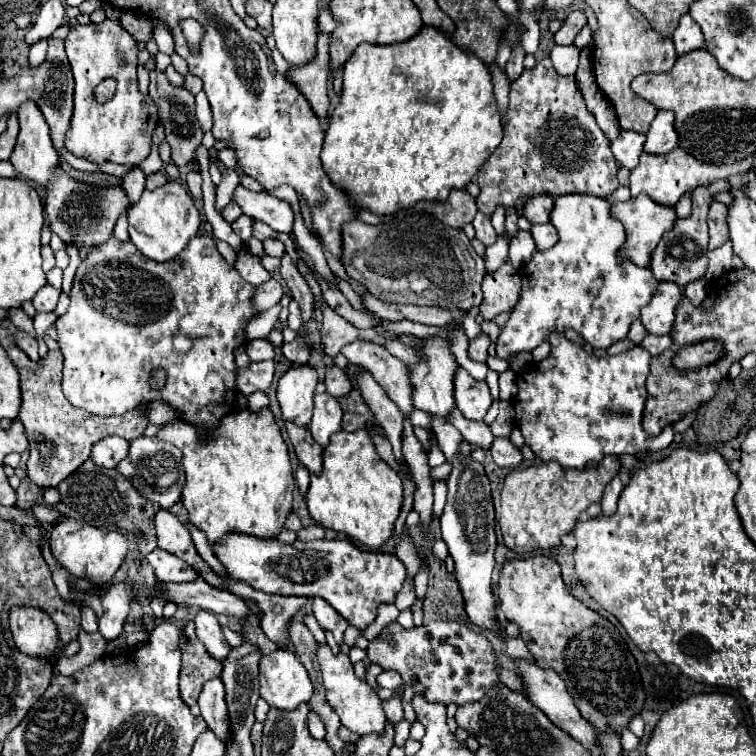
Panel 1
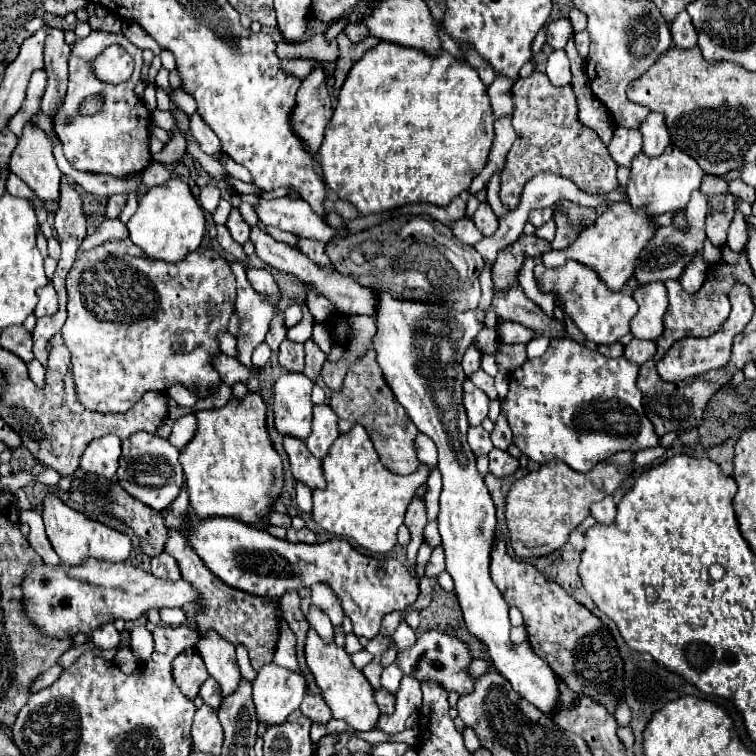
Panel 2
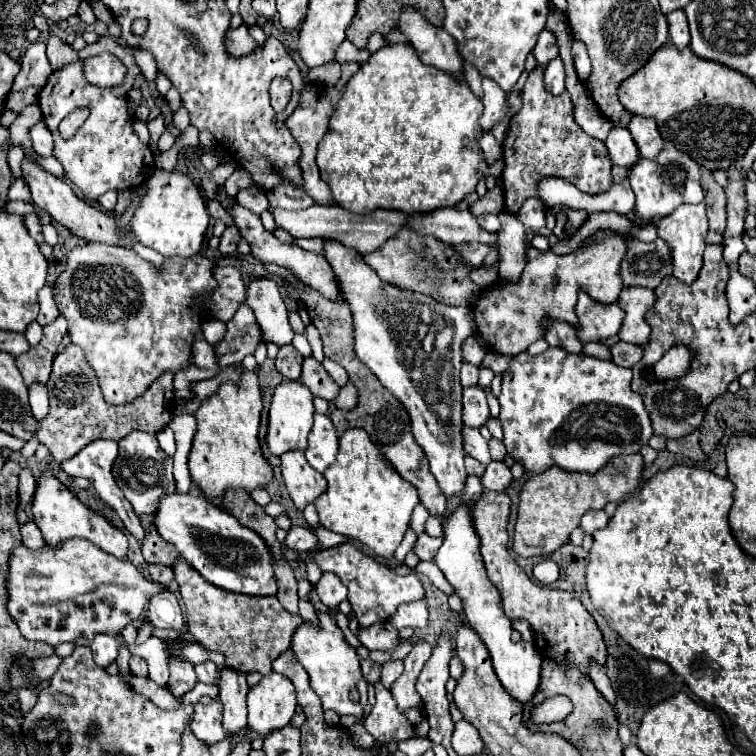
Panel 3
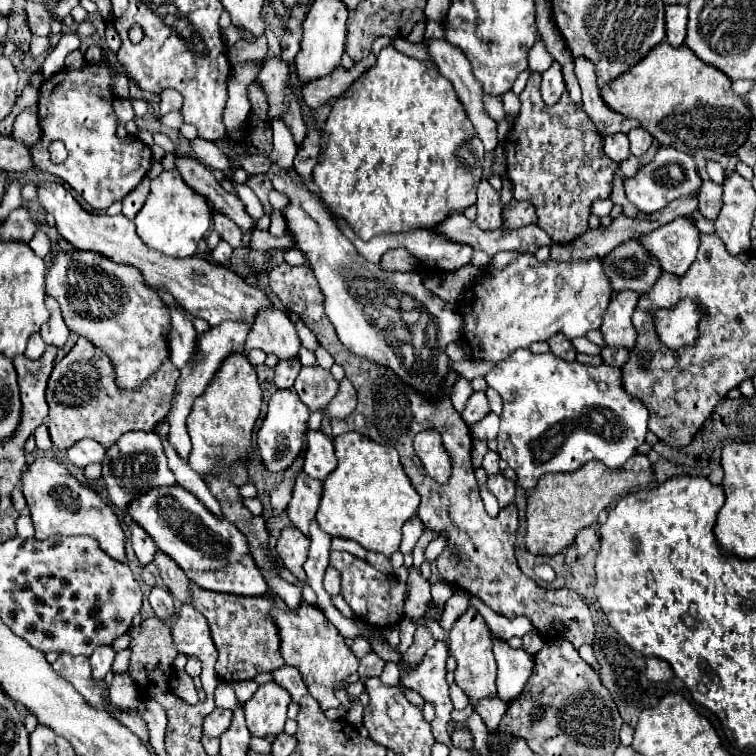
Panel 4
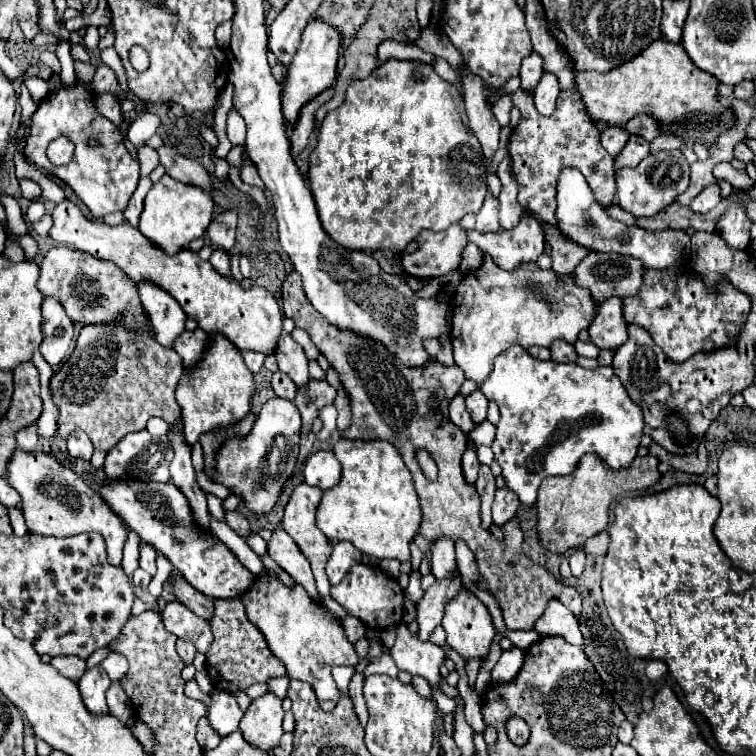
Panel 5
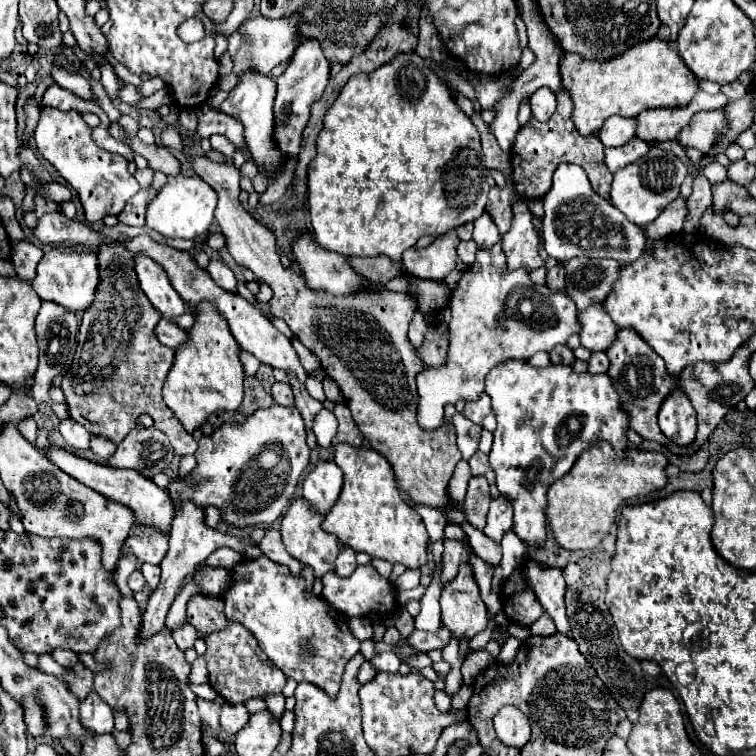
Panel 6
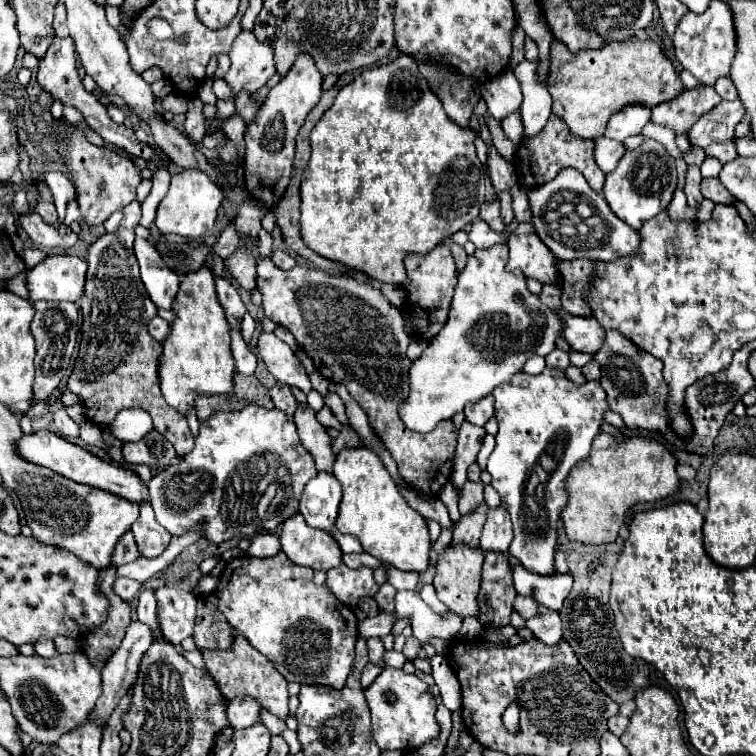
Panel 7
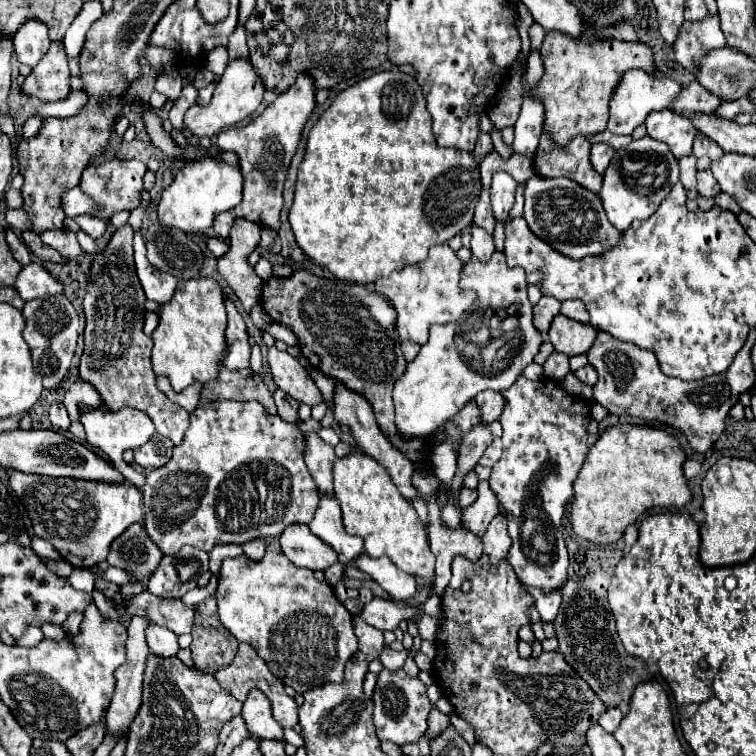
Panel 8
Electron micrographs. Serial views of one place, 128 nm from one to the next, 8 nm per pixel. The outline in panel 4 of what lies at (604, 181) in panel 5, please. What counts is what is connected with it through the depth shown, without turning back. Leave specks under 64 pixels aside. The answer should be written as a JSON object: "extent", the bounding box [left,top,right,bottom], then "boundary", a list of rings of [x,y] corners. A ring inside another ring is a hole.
{"extent":[504,72,618,242],"boundary":[[[532,72],[526,88],[520,94],[522,110],[514,120],[506,140],[504,140],[504,156],[508,164],[508,178],[512,182],[514,200],[528,200],[534,204],[538,214],[538,226],[554,240],[566,242],[588,230],[590,204],[598,198],[608,198],[612,192],[612,178],[618,170],[618,164],[604,154],[602,136],[596,132],[596,126],[586,116],[580,104],[574,104],[568,92],[554,106],[546,106],[540,96],[540,74]]]}

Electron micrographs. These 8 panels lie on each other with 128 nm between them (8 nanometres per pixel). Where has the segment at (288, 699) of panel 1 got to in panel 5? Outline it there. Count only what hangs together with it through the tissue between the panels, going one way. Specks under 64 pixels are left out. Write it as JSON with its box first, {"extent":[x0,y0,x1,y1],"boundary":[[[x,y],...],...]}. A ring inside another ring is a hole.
{"extent":[240,692,282,750],"boundary":[[[266,692],[264,696],[252,700],[250,708],[244,712],[240,720],[242,736],[260,750],[270,750],[280,742],[282,730],[282,698],[274,692]]]}

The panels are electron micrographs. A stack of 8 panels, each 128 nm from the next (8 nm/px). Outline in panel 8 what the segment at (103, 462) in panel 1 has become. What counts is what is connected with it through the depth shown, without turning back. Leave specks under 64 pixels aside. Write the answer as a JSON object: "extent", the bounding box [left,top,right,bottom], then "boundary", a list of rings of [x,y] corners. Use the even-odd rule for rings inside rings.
{"extent":[50,402,178,656],"boundary":[[[62,402],[52,404],[52,408],[50,408],[50,422],[58,430],[68,430],[70,428],[70,418],[68,418],[68,412],[66,412],[66,408],[64,408]],[[148,624],[146,628],[146,640],[150,646],[150,652],[156,656],[176,656],[178,648],[178,636],[158,624]]]}

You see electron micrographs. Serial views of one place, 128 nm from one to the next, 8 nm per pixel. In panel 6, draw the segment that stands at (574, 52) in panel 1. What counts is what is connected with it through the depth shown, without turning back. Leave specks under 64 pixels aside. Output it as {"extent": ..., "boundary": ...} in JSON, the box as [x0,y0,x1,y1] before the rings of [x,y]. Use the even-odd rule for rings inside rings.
{"extent":[530,88,556,122],"boundary":[[[538,88],[532,96],[530,96],[530,108],[532,108],[532,116],[538,118],[540,122],[546,122],[554,110],[556,110],[556,96],[550,88]]]}

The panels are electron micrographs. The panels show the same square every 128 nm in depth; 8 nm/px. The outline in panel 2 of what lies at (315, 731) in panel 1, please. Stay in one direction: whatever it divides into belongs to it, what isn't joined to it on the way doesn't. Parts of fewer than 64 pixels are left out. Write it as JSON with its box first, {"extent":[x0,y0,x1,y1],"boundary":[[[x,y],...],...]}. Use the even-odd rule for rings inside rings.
{"extent":[300,694,332,724],"boundary":[[[308,694],[308,696],[304,698],[300,710],[302,710],[312,722],[316,722],[316,724],[328,724],[330,718],[332,718],[331,710],[326,706],[326,702],[320,700],[320,698],[316,698],[316,696],[312,696],[312,694]]]}

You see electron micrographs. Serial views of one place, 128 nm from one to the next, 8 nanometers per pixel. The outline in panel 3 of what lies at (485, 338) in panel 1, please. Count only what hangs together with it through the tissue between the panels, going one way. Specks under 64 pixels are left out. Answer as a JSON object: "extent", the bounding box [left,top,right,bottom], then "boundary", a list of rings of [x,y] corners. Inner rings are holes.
{"extent":[460,362,478,386],"boundary":[[[462,362],[462,372],[460,372],[460,382],[462,386],[474,386],[478,382],[478,366],[470,362]]]}

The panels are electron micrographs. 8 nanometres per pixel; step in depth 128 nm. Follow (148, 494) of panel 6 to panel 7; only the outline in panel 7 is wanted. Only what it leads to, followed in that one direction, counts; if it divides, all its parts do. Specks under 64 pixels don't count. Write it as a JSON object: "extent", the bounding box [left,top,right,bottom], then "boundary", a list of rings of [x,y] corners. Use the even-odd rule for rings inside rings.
{"extent":[18,430,150,504],"boundary":[[[38,430],[34,434],[28,434],[28,436],[22,436],[18,440],[18,452],[24,460],[28,462],[34,462],[34,464],[40,464],[40,466],[46,466],[78,484],[86,484],[86,486],[94,486],[94,488],[100,488],[100,490],[106,490],[106,492],[112,492],[116,496],[122,496],[134,504],[144,504],[144,502],[150,502],[148,500],[148,486],[140,480],[140,476],[126,468],[126,466],[118,466],[118,464],[112,464],[112,462],[106,462],[94,454],[90,454],[88,450],[76,446],[76,444],[70,444],[66,442],[64,438],[56,436],[54,432],[48,432],[48,430]]]}

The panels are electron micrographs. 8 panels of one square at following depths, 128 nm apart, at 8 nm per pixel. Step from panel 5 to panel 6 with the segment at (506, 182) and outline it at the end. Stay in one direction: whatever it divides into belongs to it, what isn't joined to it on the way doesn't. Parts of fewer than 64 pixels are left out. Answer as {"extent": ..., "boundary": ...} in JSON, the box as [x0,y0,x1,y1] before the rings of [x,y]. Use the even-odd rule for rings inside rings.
{"extent":[486,179,514,234],"boundary":[[[510,179],[506,182],[504,188],[490,188],[490,194],[488,194],[488,204],[486,204],[486,210],[488,214],[492,216],[494,224],[498,226],[500,234],[508,232],[510,224],[512,224],[513,212],[512,212],[512,192],[514,190],[514,182]]]}

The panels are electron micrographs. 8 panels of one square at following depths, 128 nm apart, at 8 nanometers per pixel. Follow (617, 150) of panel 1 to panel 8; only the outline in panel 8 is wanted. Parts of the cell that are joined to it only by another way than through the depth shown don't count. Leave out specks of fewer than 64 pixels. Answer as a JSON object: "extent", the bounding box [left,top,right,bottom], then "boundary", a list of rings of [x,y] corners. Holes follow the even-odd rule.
{"extent":[608,70,680,134],"boundary":[[[630,70],[624,74],[624,80],[616,88],[612,100],[610,100],[610,120],[608,120],[608,130],[612,134],[632,134],[636,126],[644,124],[648,118],[648,112],[654,110],[664,110],[668,108],[670,100],[680,92],[680,84],[668,76],[656,76],[652,78],[650,74],[642,70]]]}

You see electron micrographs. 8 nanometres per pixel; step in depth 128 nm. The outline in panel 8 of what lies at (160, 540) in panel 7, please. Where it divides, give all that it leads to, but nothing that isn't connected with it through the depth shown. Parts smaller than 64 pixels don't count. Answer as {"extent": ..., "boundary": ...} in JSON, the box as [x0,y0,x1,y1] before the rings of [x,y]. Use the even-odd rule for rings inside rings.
{"extent":[80,408,154,491],"boundary":[[[96,408],[96,410],[84,412],[80,422],[86,424],[86,438],[88,438],[88,442],[92,446],[100,448],[114,462],[114,466],[118,468],[118,471],[124,476],[125,480],[142,491],[145,476],[125,463],[122,452],[128,450],[128,448],[142,446],[142,444],[146,444],[150,440],[150,436],[154,434],[154,424],[148,418],[148,414],[144,414],[140,410],[134,410],[134,408],[122,408],[120,412],[102,412],[102,410]]]}

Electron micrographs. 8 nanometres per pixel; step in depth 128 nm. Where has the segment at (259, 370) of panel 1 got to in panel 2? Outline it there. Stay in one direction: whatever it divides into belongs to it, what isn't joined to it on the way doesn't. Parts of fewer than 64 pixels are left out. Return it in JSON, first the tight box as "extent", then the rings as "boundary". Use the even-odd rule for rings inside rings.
{"extent":[214,354,254,386],"boundary":[[[220,354],[220,356],[216,358],[216,364],[214,364],[214,366],[216,366],[216,370],[220,372],[222,382],[228,384],[228,386],[232,386],[232,384],[236,384],[236,382],[246,384],[248,378],[250,378],[250,374],[254,372],[252,368],[240,364],[236,358],[230,358],[230,356],[226,356],[226,354]]]}

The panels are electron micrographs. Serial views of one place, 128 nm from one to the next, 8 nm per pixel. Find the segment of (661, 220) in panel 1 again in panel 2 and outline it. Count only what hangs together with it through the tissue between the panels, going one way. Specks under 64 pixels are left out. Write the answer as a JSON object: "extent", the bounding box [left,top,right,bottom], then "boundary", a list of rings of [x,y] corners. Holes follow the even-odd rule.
{"extent":[542,202,656,290],"boundary":[[[628,202],[612,204],[604,214],[598,216],[596,224],[580,232],[574,244],[570,244],[566,250],[550,250],[542,254],[542,262],[546,268],[562,266],[568,258],[578,260],[586,266],[592,266],[598,276],[606,282],[610,290],[620,290],[630,278],[632,270],[636,270],[636,260],[640,258],[640,252],[648,246],[648,240],[656,234],[654,216],[648,216],[646,212],[640,212],[640,208],[630,208]]]}

